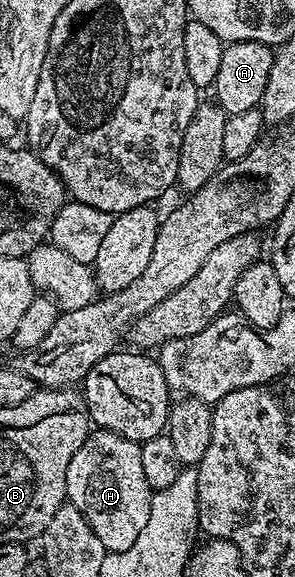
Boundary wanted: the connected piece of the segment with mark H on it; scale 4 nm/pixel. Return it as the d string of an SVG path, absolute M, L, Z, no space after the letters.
M104 430L90 431L88 438L75 450L75 458L71 458L71 466L67 466L67 490L65 491L68 503L74 504L87 518L95 538L103 542L106 553L130 550L135 538L142 533L147 518L151 515L151 502L154 489L147 482L147 474L143 474L143 454L138 441L128 440L114 432Z

